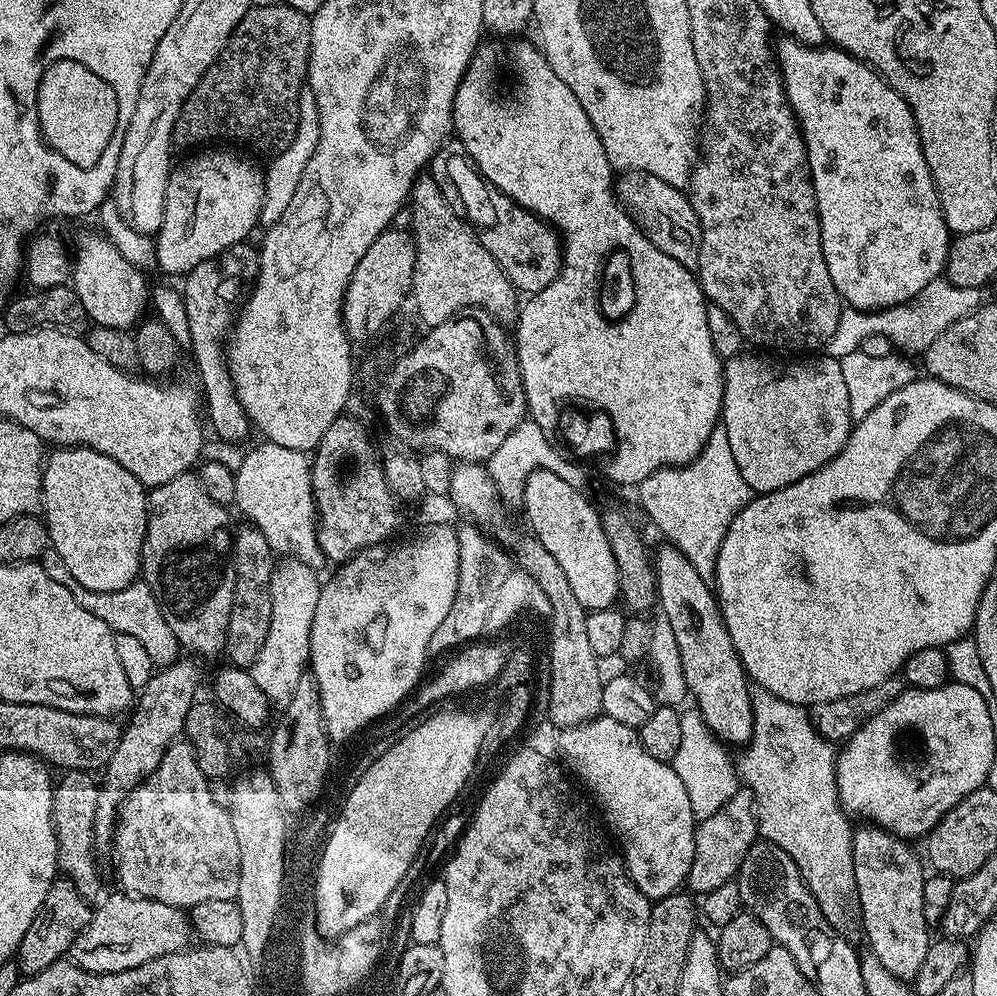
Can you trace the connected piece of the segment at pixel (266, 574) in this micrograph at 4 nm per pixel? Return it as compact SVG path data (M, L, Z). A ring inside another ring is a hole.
M245 526L246 528L236 528L232 541L232 561L234 562L234 606L230 610L230 626L226 634L226 646L224 652L229 656L231 663L237 668L251 669L253 662L258 658L258 650L262 650L262 645L266 642L266 634L270 634L270 614L272 613L272 595L270 586L272 585L272 575L278 563L277 553L270 546L270 542L263 537L262 530Z

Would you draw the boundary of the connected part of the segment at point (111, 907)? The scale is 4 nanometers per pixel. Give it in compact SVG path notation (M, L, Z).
M120 890L106 896L95 905L90 922L72 943L70 959L82 970L121 972L189 947L188 939L193 939L194 933L185 909L171 908L166 902L147 900Z

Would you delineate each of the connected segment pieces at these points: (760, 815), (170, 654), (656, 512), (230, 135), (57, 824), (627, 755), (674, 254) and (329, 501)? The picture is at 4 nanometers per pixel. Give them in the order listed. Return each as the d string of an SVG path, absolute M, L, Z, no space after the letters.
M756 688L751 695L752 737L743 745L744 753L735 765L743 787L753 792L759 835L794 858L794 866L798 866L824 919L840 926L848 899L853 899L856 879L852 861L854 824L840 805L836 785L837 749L813 726L805 705L786 702L764 688Z
M51 546L45 550L42 563L46 574L50 574L50 578L54 578L54 582L58 582L58 586L66 586L66 590L70 590L70 594L74 594L74 602L78 602L86 610L90 610L90 614L102 618L102 622L106 622L106 626L112 629L113 633L121 632L138 638L138 642L142 642L142 646L156 663L157 669L162 669L181 659L182 649L178 638L174 638L174 630L170 630L166 618L162 618L160 604L148 584L137 582L113 592L91 592L86 590L86 586L82 586L82 582L78 582L78 578L74 578L70 574L70 570L66 570L66 562L62 562L62 558L58 558L58 554Z
M721 422L710 434L706 446L688 464L677 464L675 468L660 468L650 478L638 485L640 489L639 507L644 508L652 524L665 536L671 547L678 549L686 558L690 558L690 566L698 570L704 580L711 581L716 574L718 550L722 550L722 538L726 538L726 530L730 530L730 522L752 499L754 493L751 486L742 478L742 470L738 470L738 462L734 462L734 454L730 451L730 438L726 438L726 426Z
M287 2L260 4L248 9L230 34L222 54L202 74L198 86L180 107L176 125L172 131L173 141L184 148L204 144L207 140L241 140L260 152L275 154L294 142L294 134L300 125L300 91L305 91L310 58L310 30L312 21L309 13L291 8Z
M65 771L64 776L55 781L52 793L52 821L54 834L58 842L59 871L70 882L82 898L89 902L95 901L101 895L100 887L104 880L100 877L100 868L96 865L96 832L94 831L94 813L98 810L98 780L91 772Z
M601 714L585 724L563 729L559 735L563 763L592 791L604 811L603 823L624 839L622 859L634 886L653 902L677 891L687 881L694 862L698 825L682 778L671 764L646 754L637 729L622 726L609 716Z
M628 170L621 176L624 177L615 181L614 191L617 200L632 215L632 221L658 250L662 250L662 254L670 254L674 262L695 269L700 257L700 223L692 201L681 189L670 186L670 182L662 182L662 178L654 178L654 174Z
M341 414L322 434L322 442L311 457L313 497L316 499L316 518L320 548L329 561L343 562L359 554L363 548L372 548L385 543L397 535L396 527L400 524L400 512L396 495L384 477L384 465L381 457L376 457L376 448L368 437L368 432L349 414Z

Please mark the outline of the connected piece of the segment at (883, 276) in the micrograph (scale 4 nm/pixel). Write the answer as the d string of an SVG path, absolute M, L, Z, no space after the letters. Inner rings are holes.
M791 38L775 45L774 59L784 79L788 104L796 113L812 167L826 270L849 308L870 312L915 299L931 280L941 279L953 237L942 214L938 190L922 154L914 114L906 101L877 74L835 46L813 46Z

